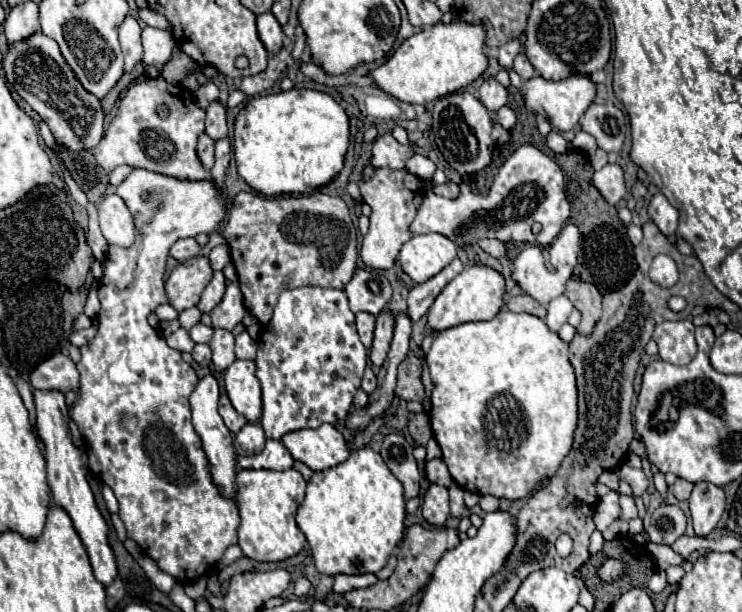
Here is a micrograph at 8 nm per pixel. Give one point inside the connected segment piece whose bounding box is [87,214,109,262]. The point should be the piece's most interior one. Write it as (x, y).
(98, 244)

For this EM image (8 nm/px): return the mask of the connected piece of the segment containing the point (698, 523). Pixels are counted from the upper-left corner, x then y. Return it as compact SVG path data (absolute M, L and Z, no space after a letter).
M707 482L695 484L691 498L689 498L689 508L693 516L695 536L711 534L725 510L723 488L715 484L707 484Z

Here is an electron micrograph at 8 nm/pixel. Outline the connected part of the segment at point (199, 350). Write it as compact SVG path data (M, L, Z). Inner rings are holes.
M197 344L197 346L193 348L191 356L193 356L193 360L195 360L197 364L201 364L201 366L205 366L205 368L211 366L211 348L209 348L207 344Z

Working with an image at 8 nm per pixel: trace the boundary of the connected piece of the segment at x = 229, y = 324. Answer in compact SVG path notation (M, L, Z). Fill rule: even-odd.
M229 282L231 286L227 288L223 300L219 306L215 306L215 310L211 312L211 320L215 328L225 328L225 330L233 330L235 324L239 324L245 316L245 304L243 304L243 294L237 286L237 282Z

